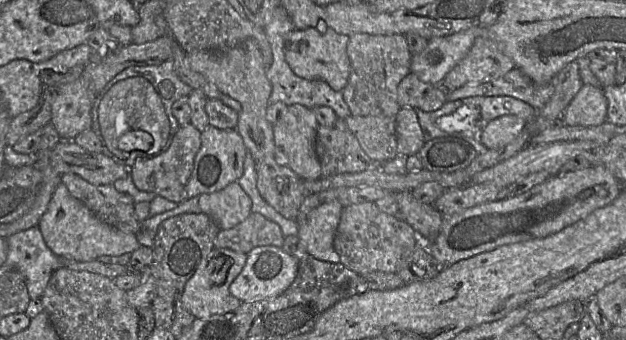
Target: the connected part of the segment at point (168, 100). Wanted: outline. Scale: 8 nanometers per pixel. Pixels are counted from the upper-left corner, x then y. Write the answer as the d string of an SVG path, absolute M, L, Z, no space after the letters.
M172 59L121 71L98 94L92 108L91 129L102 144L102 152L130 167L139 158L157 156L161 148L170 145L180 127L172 113L173 103L192 90L176 75Z

